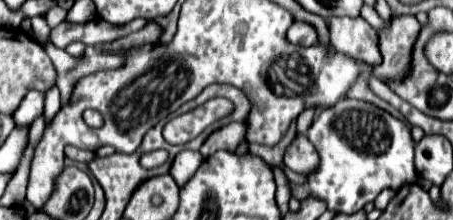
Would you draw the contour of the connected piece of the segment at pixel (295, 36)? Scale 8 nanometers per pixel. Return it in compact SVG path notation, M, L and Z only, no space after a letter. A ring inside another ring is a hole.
M295 21L295 23L291 25L291 29L287 31L287 39L289 39L291 43L295 43L295 45L305 45L305 47L309 47L309 45L315 45L315 43L317 43L317 31L315 31L315 27L309 25L309 23Z

